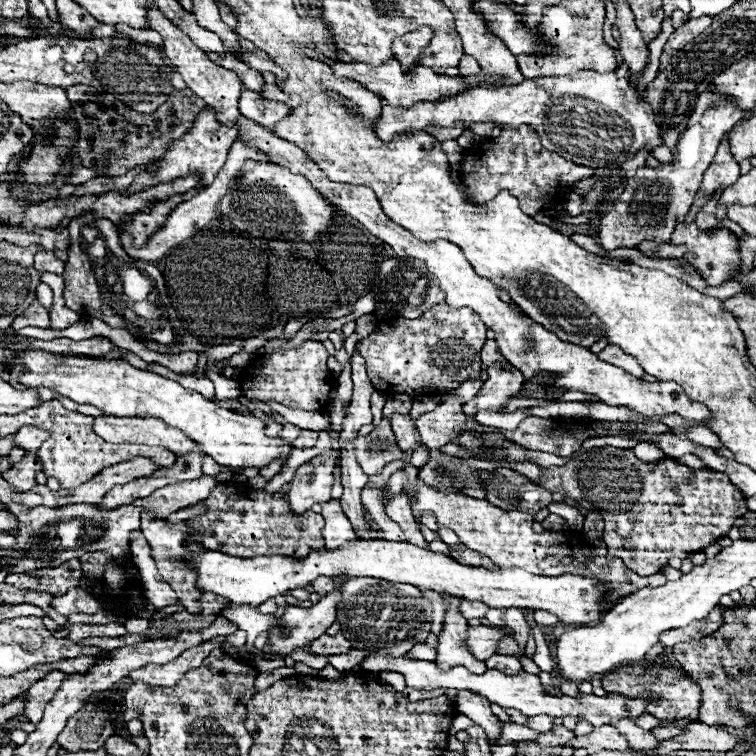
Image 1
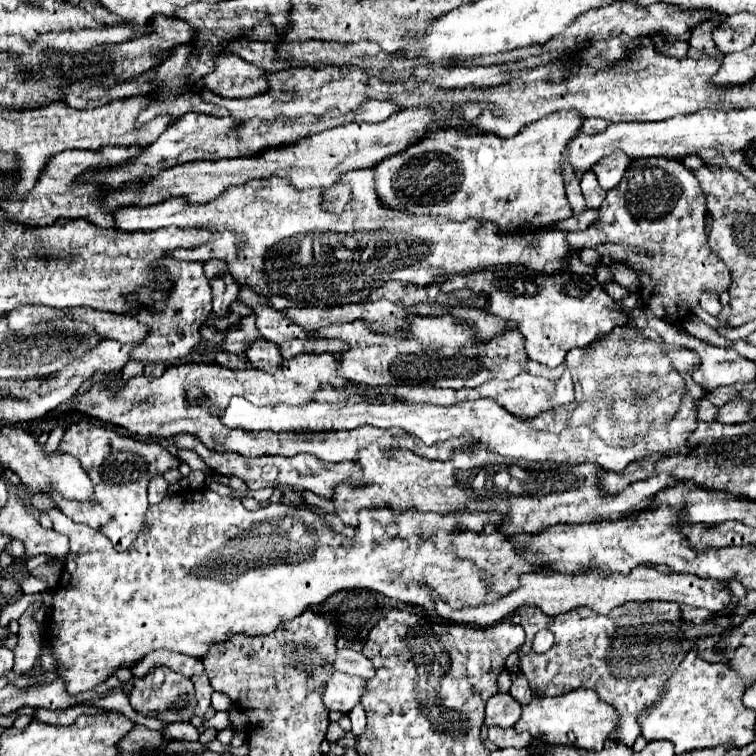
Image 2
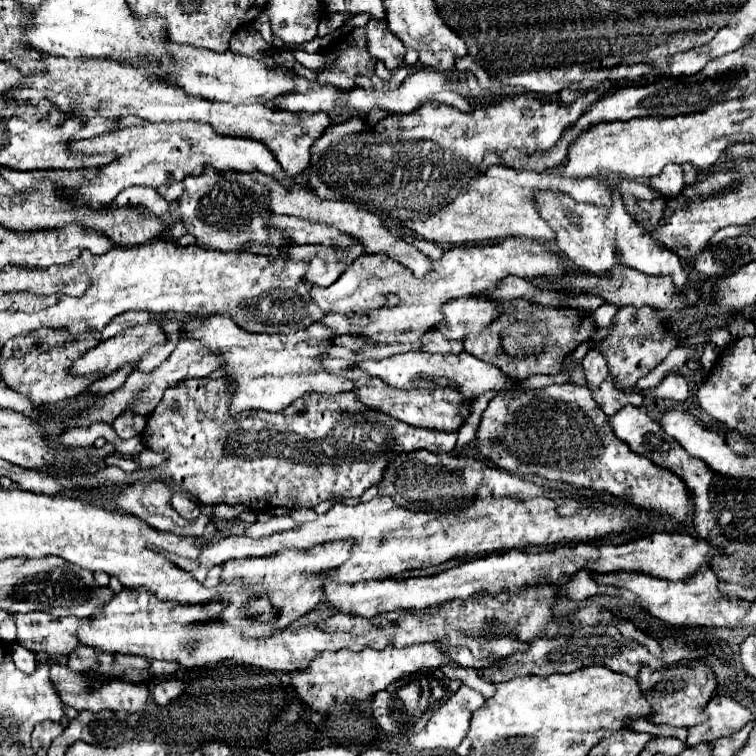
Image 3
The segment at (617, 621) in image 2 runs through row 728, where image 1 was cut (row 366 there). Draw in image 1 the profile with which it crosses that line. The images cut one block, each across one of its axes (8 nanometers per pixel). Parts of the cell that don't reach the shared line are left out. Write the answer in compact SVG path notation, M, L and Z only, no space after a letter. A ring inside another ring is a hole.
M608 344L598 356L600 356L600 360L604 360L604 362L608 362L612 366L618 366L618 368L622 368L626 372L632 372L634 376L640 376L640 378L644 376L644 370L640 368L640 364L636 364L636 358L628 356L622 348L616 348L614 344Z

